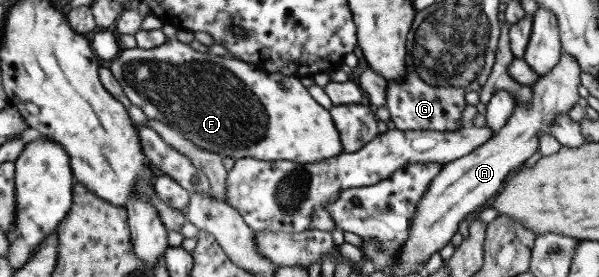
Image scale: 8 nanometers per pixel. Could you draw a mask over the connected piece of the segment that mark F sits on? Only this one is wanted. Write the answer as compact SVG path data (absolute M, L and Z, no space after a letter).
M170 34L167 42L161 46L156 46L147 50L146 48L121 48L120 53L110 60L108 67L111 69L114 78L119 82L125 97L132 102L133 105L140 108L145 113L145 118L152 118L159 122L164 122L173 127L173 130L180 132L187 140L195 143L195 146L221 154L227 158L257 158L263 161L295 161L300 163L318 163L328 160L328 158L336 157L343 153L343 147L340 141L340 134L335 128L330 110L325 109L311 97L307 88L301 84L300 80L294 76L281 73L270 73L259 70L254 64L245 62L244 60L233 58L233 56L218 56L212 53L203 53L194 50L187 43L183 43L176 36Z

